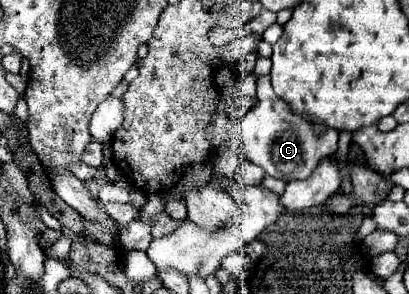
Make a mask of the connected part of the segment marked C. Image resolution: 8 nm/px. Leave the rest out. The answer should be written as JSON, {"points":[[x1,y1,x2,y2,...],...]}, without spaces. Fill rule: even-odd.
{"points":[[269,76,257,78,257,98,259,98,259,104,249,114,245,114,239,124,241,158,261,166,269,176,281,178,285,182,309,178,313,170,319,166,321,158,337,150,339,136,331,128,327,128,323,136,315,136,313,124,293,114,289,106,281,98,277,98]]}

